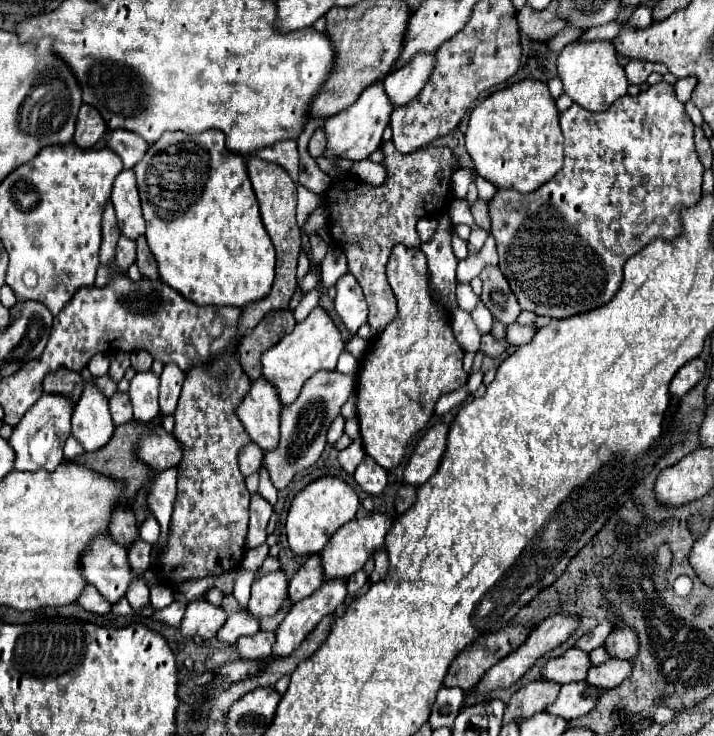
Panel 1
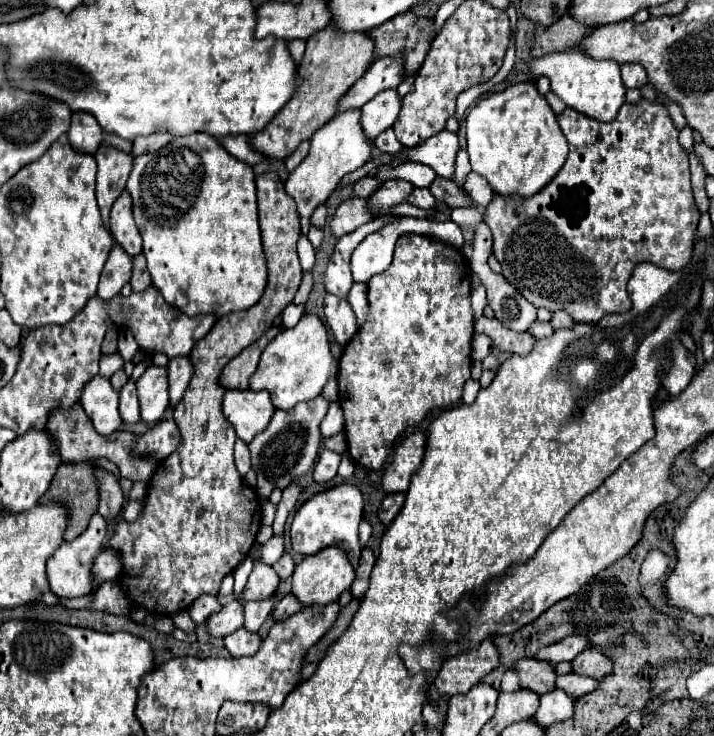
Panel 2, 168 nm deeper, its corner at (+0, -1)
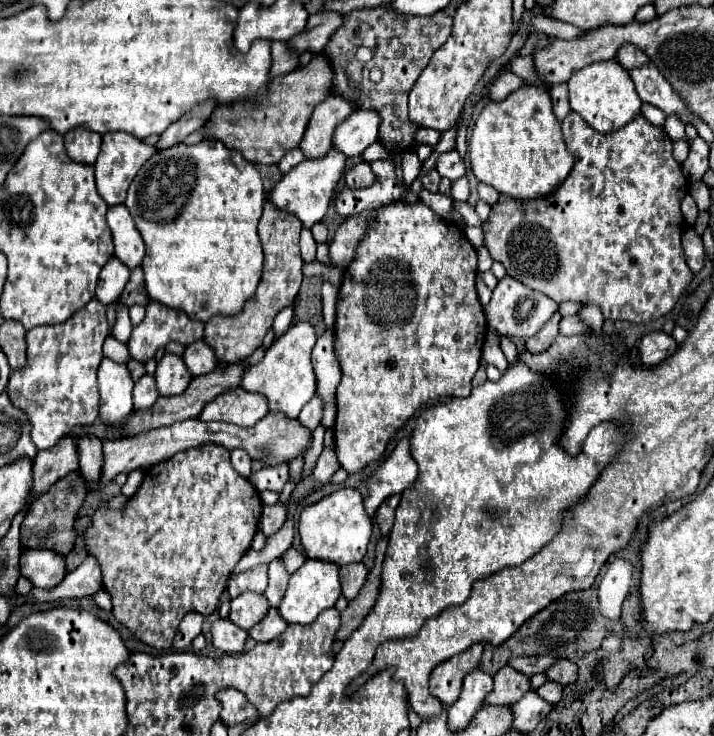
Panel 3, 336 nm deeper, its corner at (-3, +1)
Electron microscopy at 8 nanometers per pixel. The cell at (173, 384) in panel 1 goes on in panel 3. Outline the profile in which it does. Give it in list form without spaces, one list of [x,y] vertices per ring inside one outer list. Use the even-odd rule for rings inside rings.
[[[204,339],[194,341],[192,345],[186,347],[184,361],[190,367],[192,375],[206,375],[206,373],[210,373],[210,371],[214,371],[218,367],[216,353]]]

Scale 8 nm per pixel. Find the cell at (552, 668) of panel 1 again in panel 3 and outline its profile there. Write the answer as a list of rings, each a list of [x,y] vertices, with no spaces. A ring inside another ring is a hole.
[[[508,665],[494,675],[494,689],[486,695],[484,705],[514,705],[530,691],[530,679],[522,677]]]

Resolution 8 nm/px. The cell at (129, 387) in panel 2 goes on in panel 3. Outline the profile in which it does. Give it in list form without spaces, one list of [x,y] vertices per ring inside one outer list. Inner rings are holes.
[[[144,375],[140,381],[134,385],[134,407],[136,409],[148,409],[150,405],[156,403],[158,399],[158,389],[156,389],[156,379],[154,375]]]

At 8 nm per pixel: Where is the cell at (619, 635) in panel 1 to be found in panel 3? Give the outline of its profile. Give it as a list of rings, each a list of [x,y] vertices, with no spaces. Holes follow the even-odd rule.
[[[558,659],[554,661],[546,671],[544,675],[548,677],[548,681],[554,681],[558,685],[568,685],[572,681],[576,681],[576,665],[568,659]]]

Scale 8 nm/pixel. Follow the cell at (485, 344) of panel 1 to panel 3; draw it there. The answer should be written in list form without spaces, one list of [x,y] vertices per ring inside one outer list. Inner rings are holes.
[[[556,311],[556,313],[552,315],[552,319],[544,325],[544,329],[542,329],[538,335],[526,339],[526,349],[528,349],[530,353],[546,351],[546,349],[550,347],[550,343],[552,343],[552,341],[556,339],[556,335],[558,335],[558,323],[560,323],[560,319],[562,319],[562,315]]]

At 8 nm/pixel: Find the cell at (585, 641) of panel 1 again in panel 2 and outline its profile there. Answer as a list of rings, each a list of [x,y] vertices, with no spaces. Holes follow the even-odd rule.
[[[571,635],[555,645],[543,647],[543,651],[537,651],[535,659],[541,661],[551,661],[551,663],[561,663],[561,661],[573,661],[581,651],[591,647],[587,635]]]

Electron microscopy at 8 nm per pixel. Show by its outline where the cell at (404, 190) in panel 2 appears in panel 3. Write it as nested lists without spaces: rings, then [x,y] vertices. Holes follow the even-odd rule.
[[[404,151],[402,153],[402,171],[404,171],[404,183],[412,185],[416,181],[416,177],[420,175],[422,169],[422,161],[418,159],[416,151]]]

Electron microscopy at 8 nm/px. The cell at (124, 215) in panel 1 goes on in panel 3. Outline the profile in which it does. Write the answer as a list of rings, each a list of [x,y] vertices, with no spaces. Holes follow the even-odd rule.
[[[114,205],[108,209],[108,227],[114,241],[114,257],[118,257],[128,269],[134,269],[142,263],[144,245],[142,237],[124,205]]]

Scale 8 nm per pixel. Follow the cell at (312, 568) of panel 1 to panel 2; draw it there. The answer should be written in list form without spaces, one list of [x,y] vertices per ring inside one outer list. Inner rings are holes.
[[[287,593],[273,609],[273,617],[275,621],[281,621],[281,619],[287,619],[289,615],[293,615],[295,611],[299,611],[303,605],[299,605],[299,599],[295,599],[293,593]]]

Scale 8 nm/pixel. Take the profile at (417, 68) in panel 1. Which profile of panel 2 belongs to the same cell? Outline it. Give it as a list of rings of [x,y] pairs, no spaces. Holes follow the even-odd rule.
[[[385,89],[377,93],[367,105],[363,105],[363,131],[375,139],[379,133],[389,129],[403,107],[403,97],[397,89]]]

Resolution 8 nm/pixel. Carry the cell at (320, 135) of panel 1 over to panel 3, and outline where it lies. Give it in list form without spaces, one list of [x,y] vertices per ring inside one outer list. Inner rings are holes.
[[[296,147],[296,149],[290,149],[284,157],[282,157],[282,161],[278,163],[278,169],[282,171],[282,173],[288,173],[290,169],[294,169],[298,163],[302,163],[304,161],[304,157],[302,157],[302,151]]]

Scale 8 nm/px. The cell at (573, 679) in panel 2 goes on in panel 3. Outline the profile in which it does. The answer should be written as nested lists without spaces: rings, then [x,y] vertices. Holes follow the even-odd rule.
[[[552,681],[544,683],[536,693],[538,693],[544,701],[548,701],[548,703],[552,703],[552,705],[556,705],[556,703],[562,699],[562,687],[560,687],[560,685],[554,685]]]

